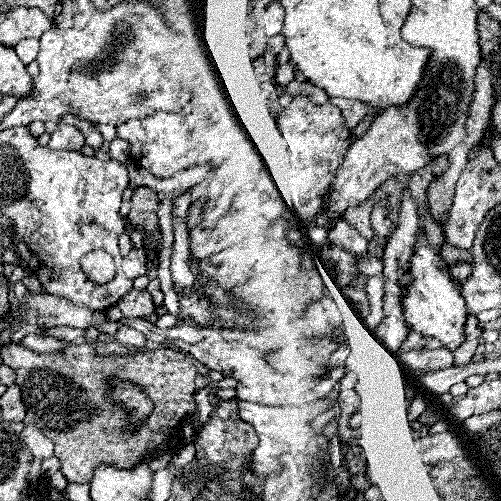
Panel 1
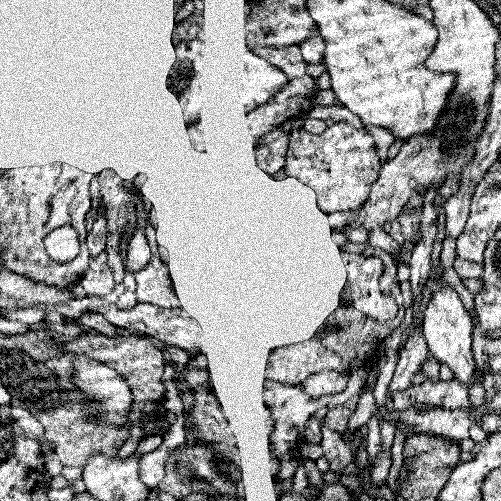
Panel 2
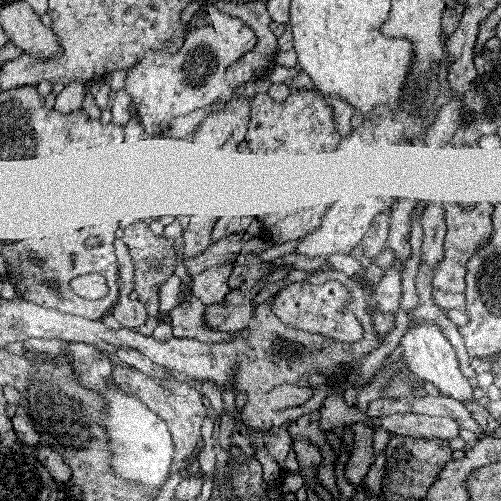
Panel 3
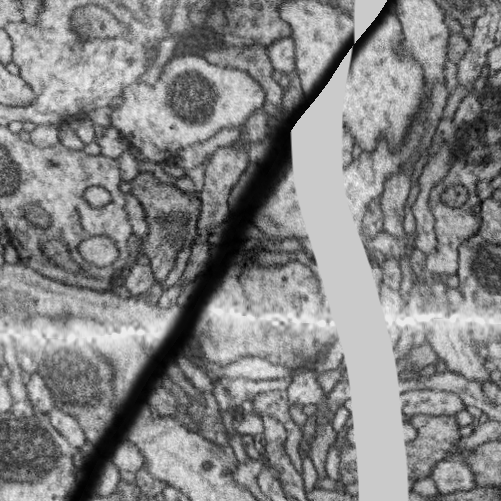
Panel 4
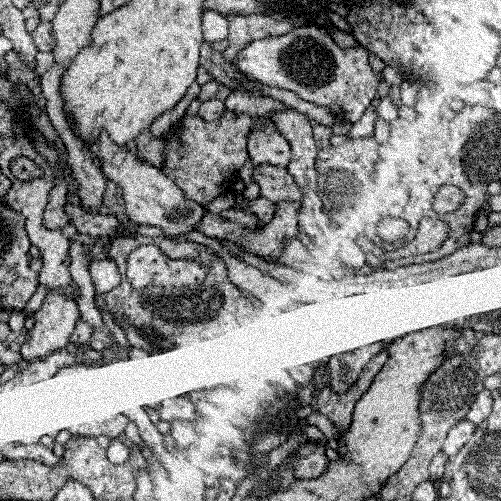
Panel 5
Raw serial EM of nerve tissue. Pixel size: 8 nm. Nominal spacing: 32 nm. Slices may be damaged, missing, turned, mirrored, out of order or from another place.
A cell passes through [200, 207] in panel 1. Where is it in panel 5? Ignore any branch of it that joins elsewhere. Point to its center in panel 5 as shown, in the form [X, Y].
[274, 181]

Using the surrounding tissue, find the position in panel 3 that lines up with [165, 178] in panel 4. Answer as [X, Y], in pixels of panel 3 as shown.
[153, 225]

